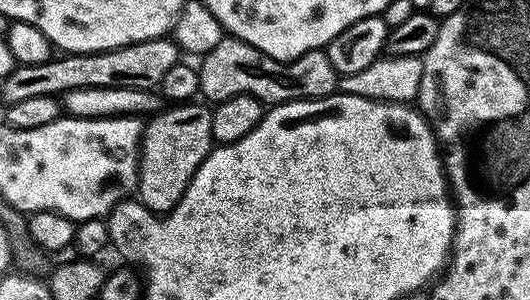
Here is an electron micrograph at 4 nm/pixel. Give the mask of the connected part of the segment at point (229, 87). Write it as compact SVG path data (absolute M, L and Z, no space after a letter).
M225 36L213 52L202 55L200 62L203 63L197 66L199 94L211 104L242 94L260 98L264 104L327 98L339 90L341 77L329 62L326 49L310 50L291 62L278 62L273 60L273 56L265 56L265 52L253 48L253 44L245 44L239 38L230 36Z

